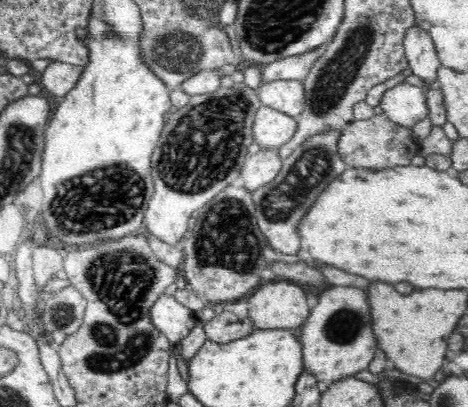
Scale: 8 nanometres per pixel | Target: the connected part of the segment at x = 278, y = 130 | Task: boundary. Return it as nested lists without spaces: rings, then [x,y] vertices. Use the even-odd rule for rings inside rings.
[[[262,104],[255,112],[252,133],[255,142],[263,149],[279,150],[281,146],[287,144],[288,139],[295,134],[297,121],[289,114],[271,109]]]

